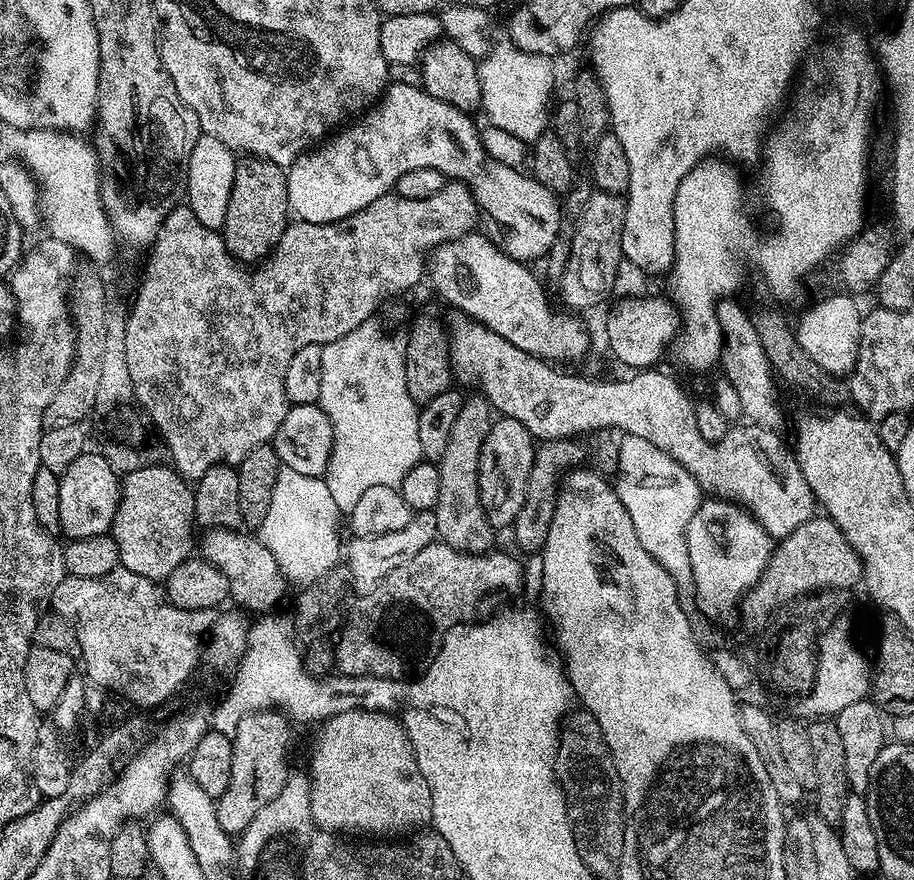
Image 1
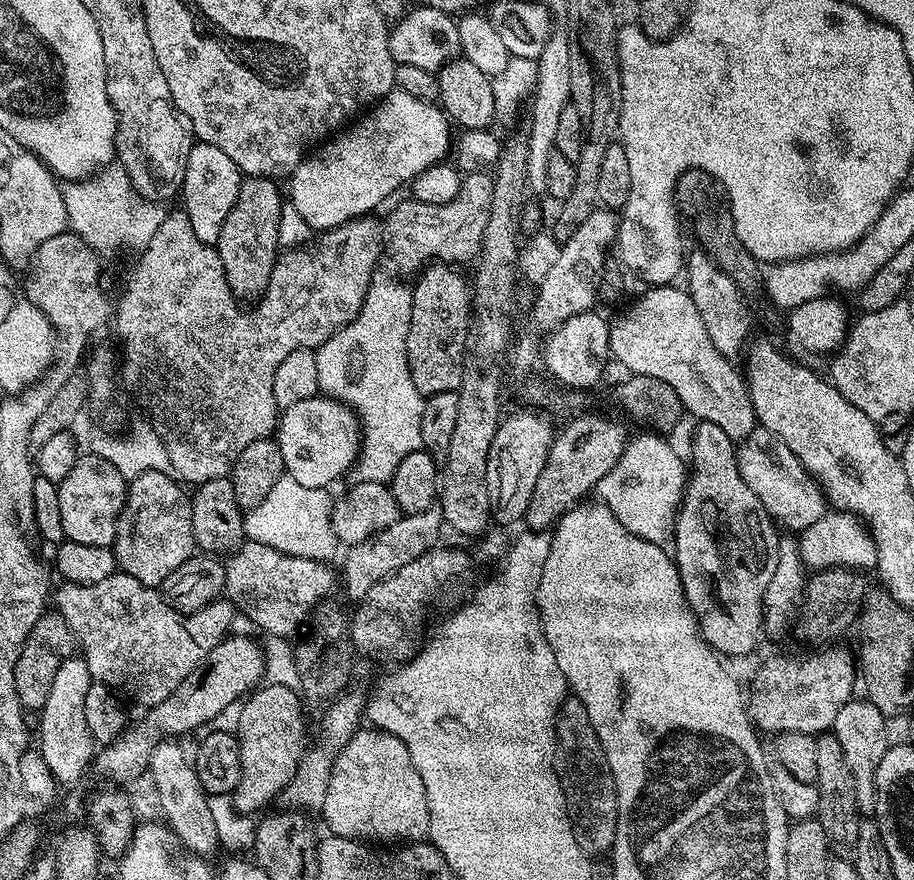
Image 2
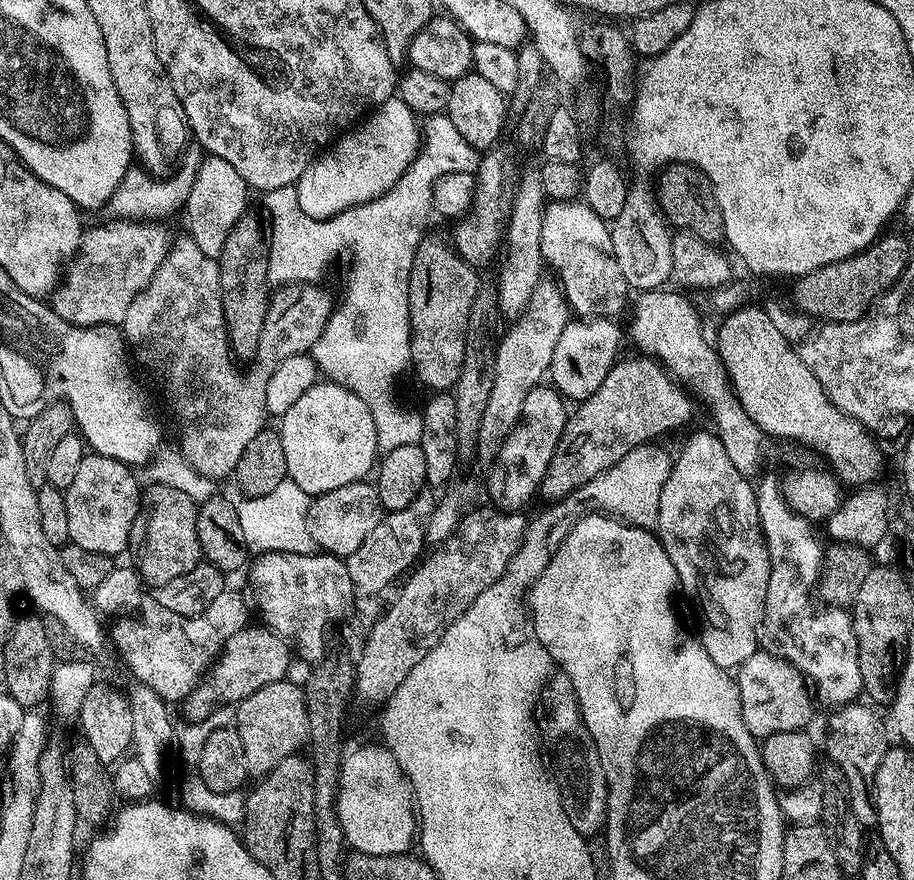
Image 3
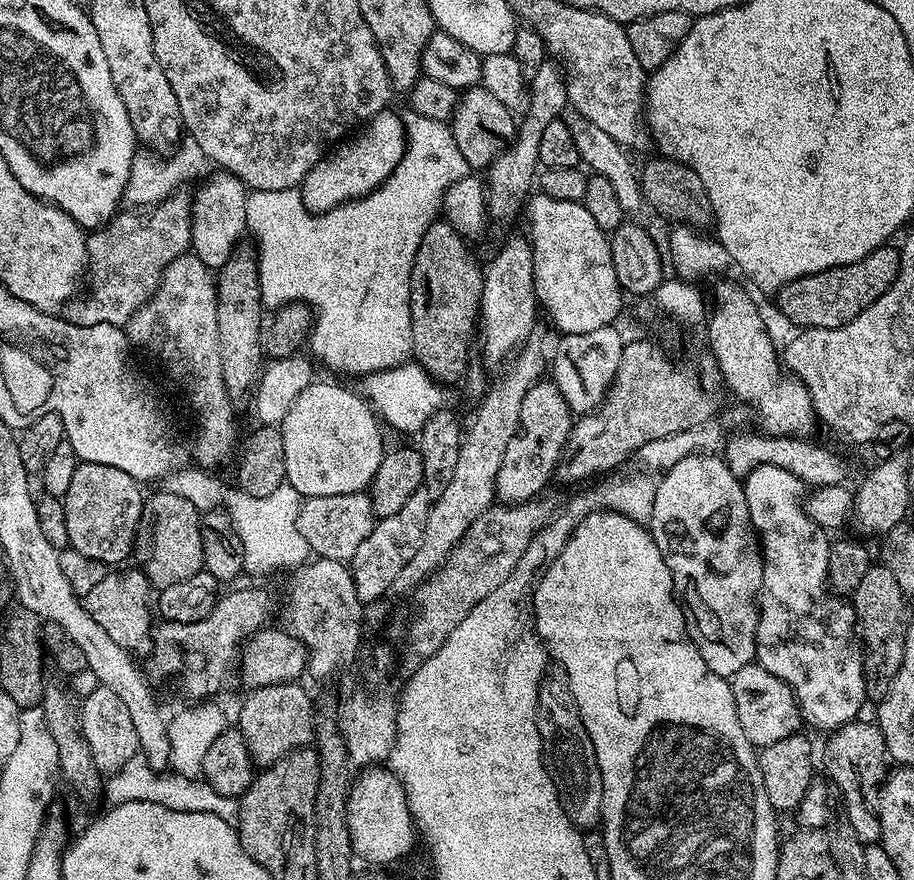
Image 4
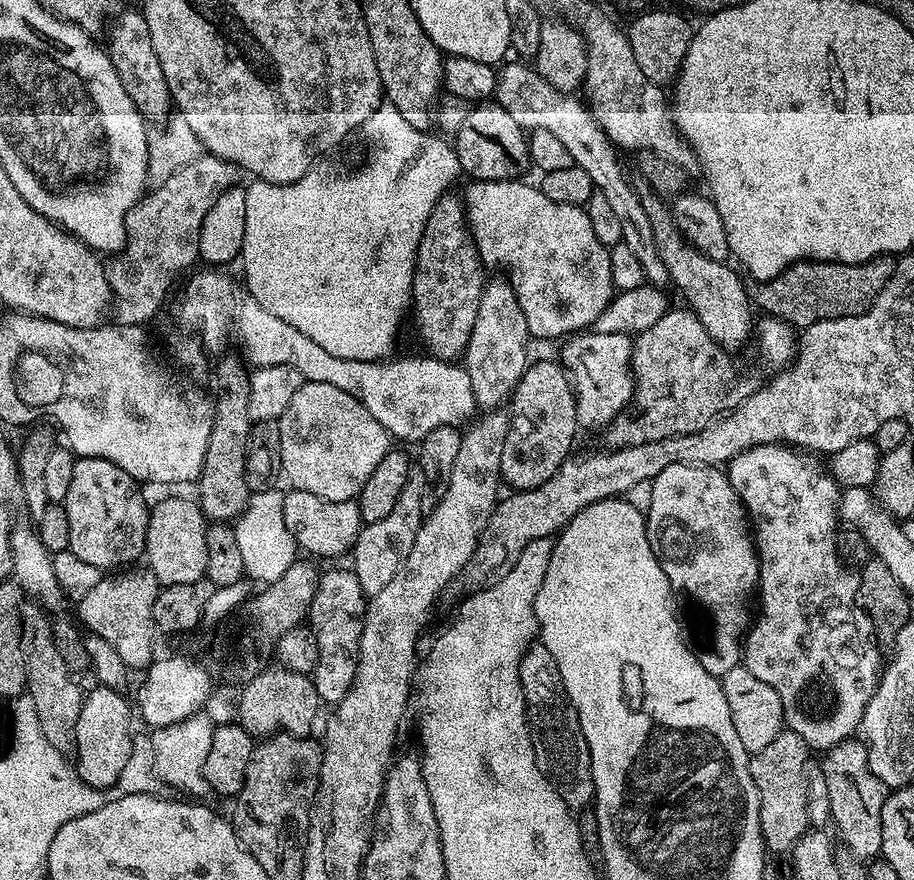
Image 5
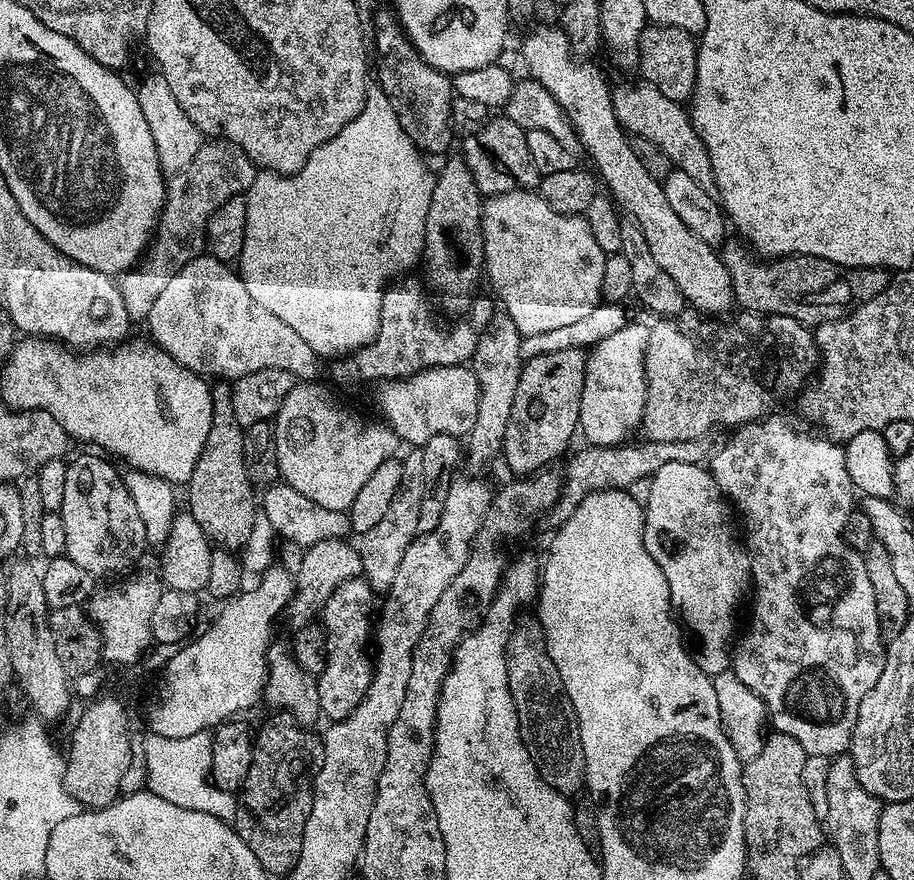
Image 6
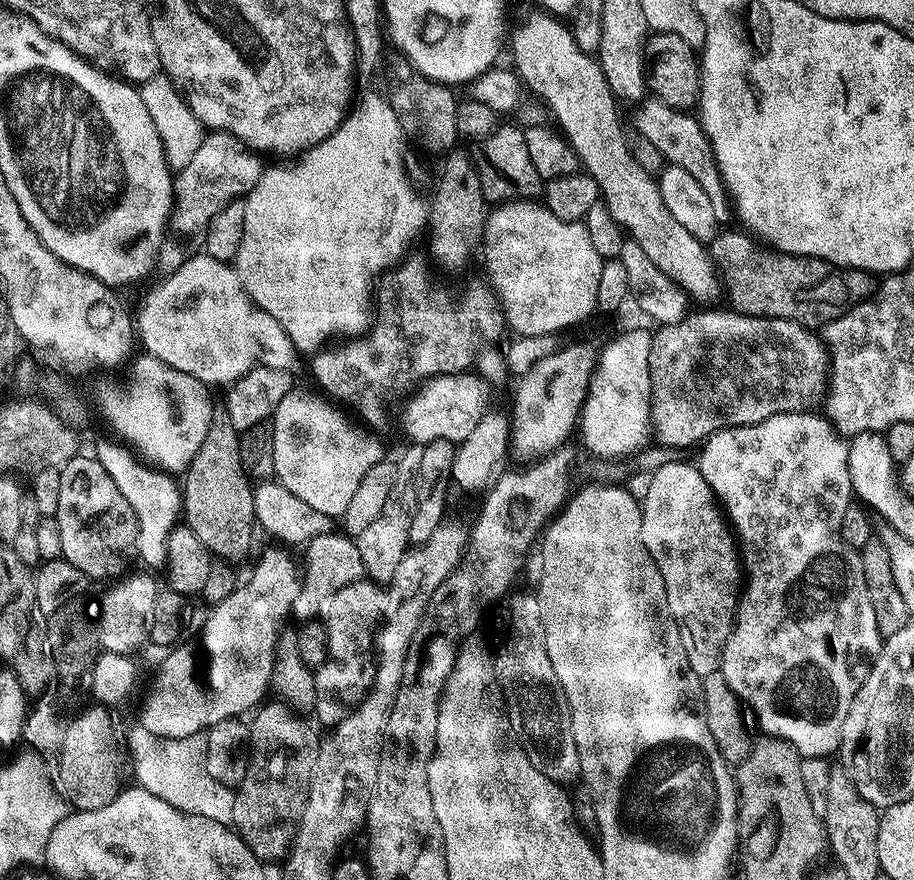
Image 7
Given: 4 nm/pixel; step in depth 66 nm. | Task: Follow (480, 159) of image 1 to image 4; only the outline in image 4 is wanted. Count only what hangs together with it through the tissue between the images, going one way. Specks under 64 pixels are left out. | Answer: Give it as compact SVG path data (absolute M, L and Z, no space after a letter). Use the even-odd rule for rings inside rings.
M392 110L379 112L351 138L337 143L304 175L304 182L298 189L304 205L312 212L329 212L349 200L369 196L375 188L388 180L392 171L400 165L405 147L405 121L399 120Z

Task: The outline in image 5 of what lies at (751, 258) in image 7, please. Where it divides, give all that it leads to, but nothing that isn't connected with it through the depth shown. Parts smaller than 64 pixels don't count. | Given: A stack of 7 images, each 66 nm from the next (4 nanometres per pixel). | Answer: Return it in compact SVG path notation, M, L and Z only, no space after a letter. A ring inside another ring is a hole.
M875 256L865 264L853 264L849 268L833 267L814 260L801 260L773 280L763 281L757 287L760 289L754 292L754 304L759 311L761 308L761 313L776 316L800 330L819 320L861 316L892 277L893 267L894 260L890 256Z

